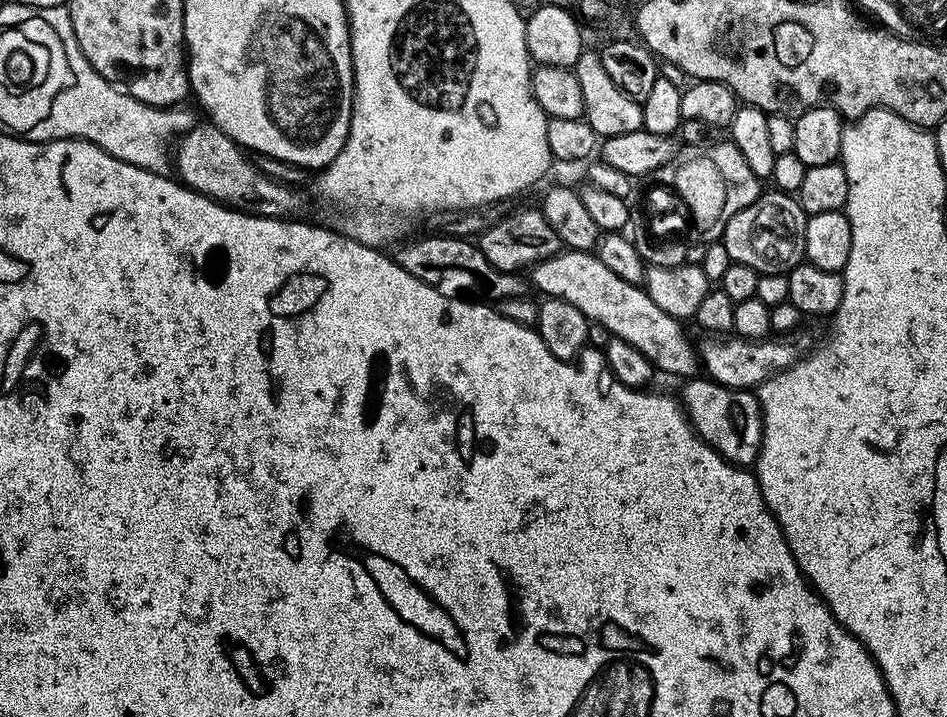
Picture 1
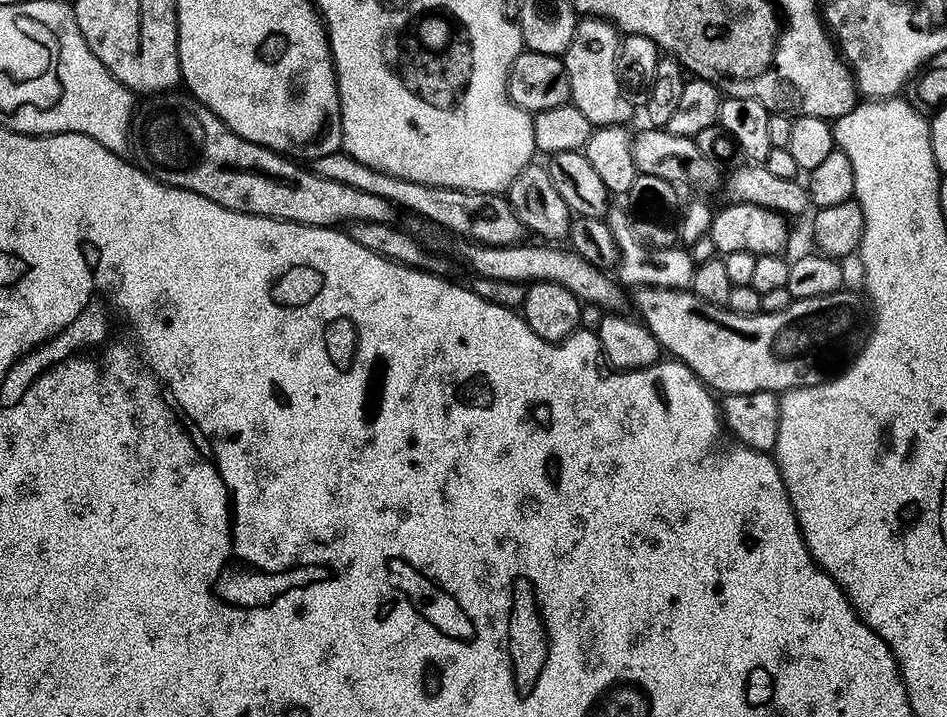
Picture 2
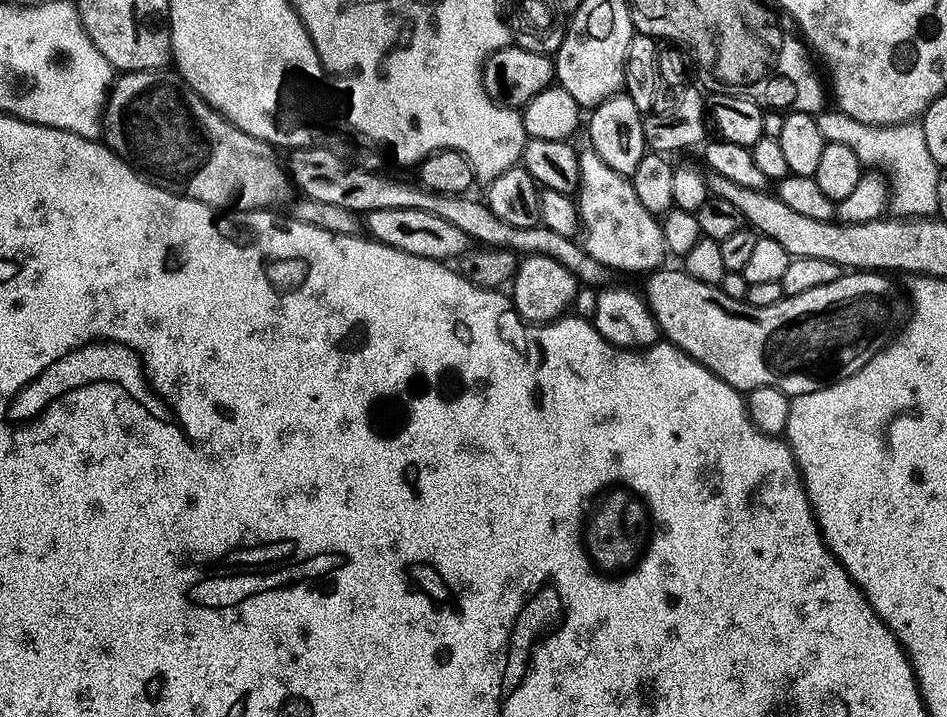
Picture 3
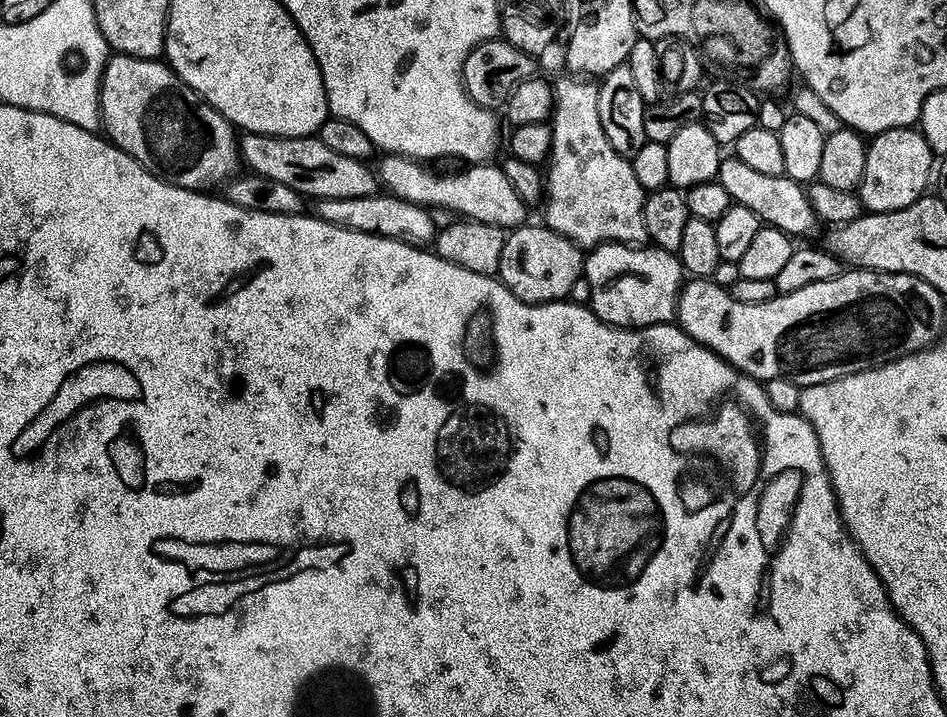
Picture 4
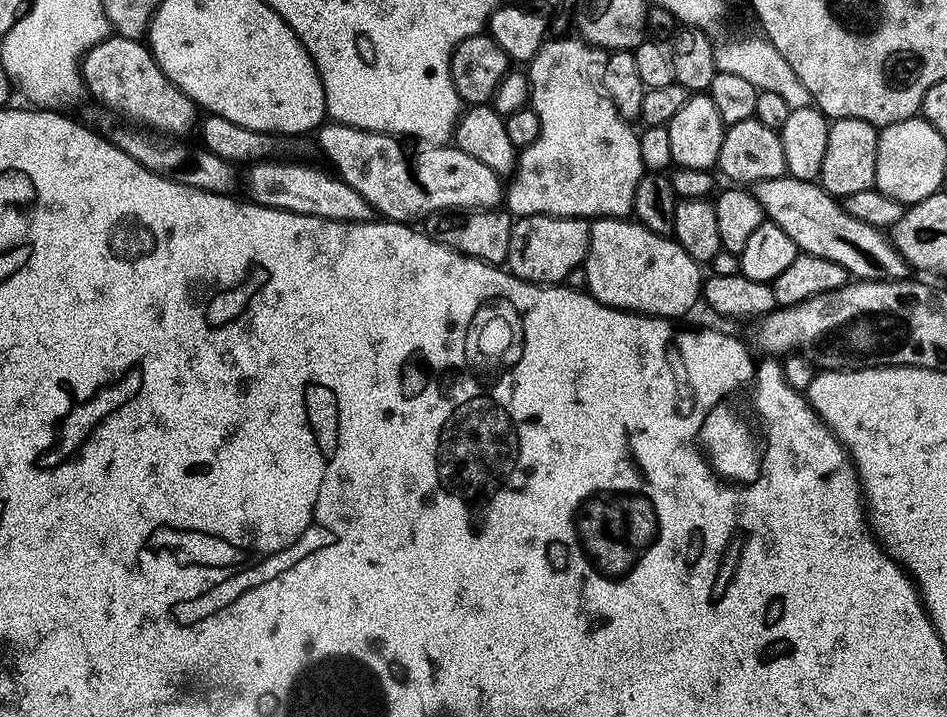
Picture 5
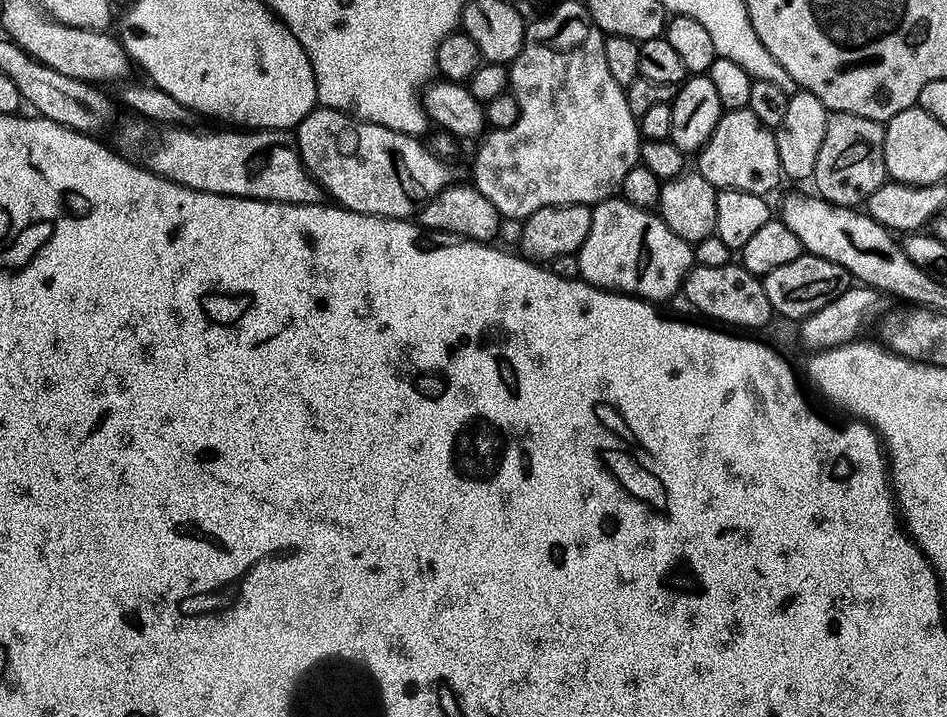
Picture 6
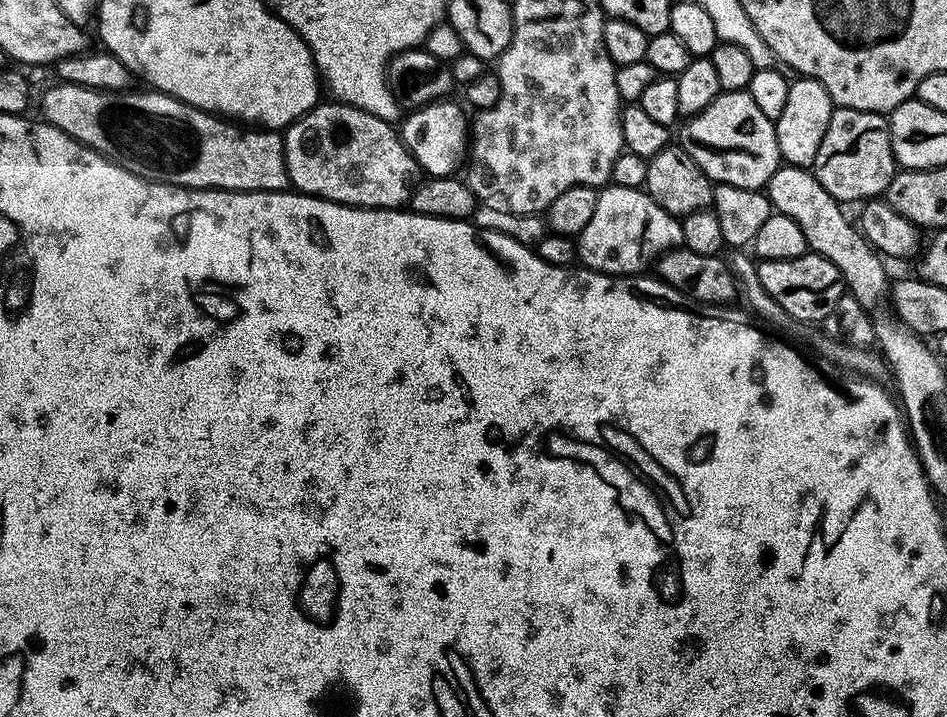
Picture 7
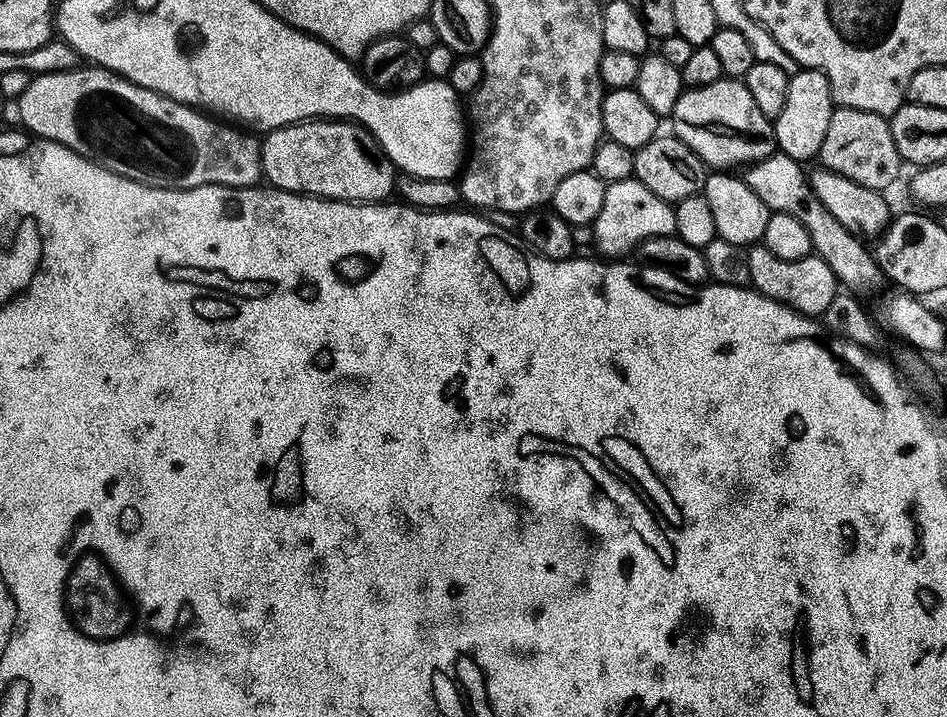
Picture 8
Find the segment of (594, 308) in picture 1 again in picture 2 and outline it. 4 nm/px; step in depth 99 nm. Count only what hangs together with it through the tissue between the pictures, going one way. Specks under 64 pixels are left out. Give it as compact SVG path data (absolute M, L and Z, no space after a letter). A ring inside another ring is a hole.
M468 242L464 246L464 260L476 271L477 277L485 276L491 280L515 280L517 282L535 282L549 280L558 286L566 286L585 305L597 304L604 310L620 310L626 304L626 292L615 279L607 275L607 271L594 267L579 253L569 250L564 246L553 246L548 242L535 242L536 244L524 244L515 242L504 245L484 245Z

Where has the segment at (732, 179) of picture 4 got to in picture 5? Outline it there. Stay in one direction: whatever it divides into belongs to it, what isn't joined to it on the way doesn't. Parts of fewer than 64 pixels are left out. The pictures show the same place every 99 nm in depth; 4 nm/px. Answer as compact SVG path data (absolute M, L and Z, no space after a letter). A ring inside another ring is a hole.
M787 174L751 185L765 217L774 221L800 247L801 253L830 258L856 280L903 280L909 275L908 263L897 254L891 239L881 229L866 226L846 214L841 201L824 191L819 183L799 180Z

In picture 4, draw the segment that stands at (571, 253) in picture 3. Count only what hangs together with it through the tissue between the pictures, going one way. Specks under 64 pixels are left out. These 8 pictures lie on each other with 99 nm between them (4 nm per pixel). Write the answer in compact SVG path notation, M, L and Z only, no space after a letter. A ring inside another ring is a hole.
M243 133L238 143L241 161L249 171L280 182L313 201L377 195L377 173L373 169L371 172L367 168L369 165L363 160L355 160L330 150L326 143L320 140L319 135L274 136Z

